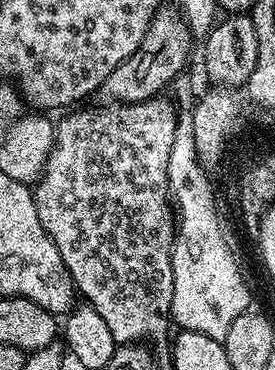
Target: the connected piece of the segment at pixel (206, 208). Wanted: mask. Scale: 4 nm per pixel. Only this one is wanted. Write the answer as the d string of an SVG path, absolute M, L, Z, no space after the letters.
M188 117L176 120L174 143L170 145L170 165L168 166L168 194L174 204L174 238L172 241L172 272L174 273L174 301L171 318L177 328L194 333L202 333L211 339L221 341L226 337L230 325L239 315L249 310L248 287L244 275L228 248L228 239L220 228L220 211L216 208L216 195L212 192L209 172L205 171L195 151L192 121Z

